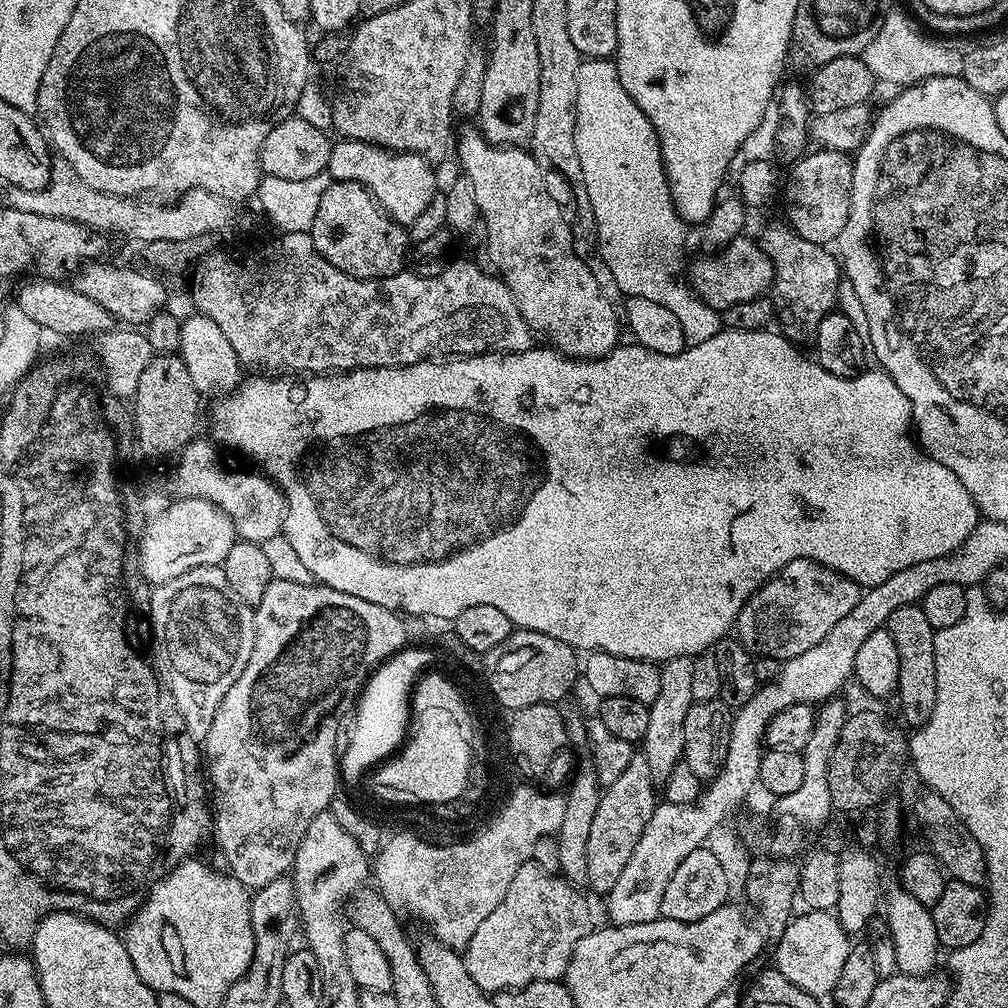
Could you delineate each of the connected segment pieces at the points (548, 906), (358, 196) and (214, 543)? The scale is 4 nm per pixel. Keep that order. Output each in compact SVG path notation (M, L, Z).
M533 862L522 865L506 898L463 949L470 978L489 994L524 988L539 980L560 980L567 973L574 946L594 930L592 908L584 895L561 875L547 873Z
M338 180L322 194L310 233L316 252L359 280L381 280L405 271L410 256L410 236L405 225L391 220L358 182Z
M176 498L173 501L165 512L158 513L156 517L153 515L147 521L138 537L140 575L152 586L170 582L170 578L178 578L178 574L186 574L186 570L194 570L198 566L221 565L230 548L238 541L234 522L217 504L202 498Z

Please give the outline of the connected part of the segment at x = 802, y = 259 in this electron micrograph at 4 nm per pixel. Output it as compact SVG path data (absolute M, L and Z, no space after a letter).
M780 224L770 225L758 236L758 243L776 268L770 299L775 305L774 316L778 324L780 320L779 331L789 340L801 342L807 336L808 339L815 337L822 318L826 318L826 314L837 307L842 264L833 253L833 257L828 253L829 249L825 245L806 242L806 238Z

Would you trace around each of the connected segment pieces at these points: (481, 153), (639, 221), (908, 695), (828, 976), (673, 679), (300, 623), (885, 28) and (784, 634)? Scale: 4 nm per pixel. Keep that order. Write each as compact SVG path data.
M472 126L472 128L464 128L461 130L459 129L458 132L458 139L455 141L454 144L454 156L457 156L458 159L460 159L460 168L466 174L466 179L468 181L468 184L472 189L474 190L474 202L478 202L478 210L480 211L480 219L484 220L486 222L486 230L488 231L488 253L490 254L490 258L495 262L496 264L496 272L499 273L499 275L502 277L504 284L506 287L510 290L510 294L514 294L514 302L518 302L518 310L522 310L522 318L526 318L526 322L529 324L530 327L532 327L533 333L539 334L540 332L542 335L545 336L547 343L551 345L555 351L560 352L563 354L563 356L570 356L573 360L599 360L600 357L604 356L608 352L612 351L613 348L617 347L618 341L621 339L620 336L620 326L622 330L622 324L620 321L620 324L618 321L616 321L616 312L614 309L612 309L613 301L609 299L609 297L604 296L602 294L602 290L598 290L598 282L594 282L594 274L590 274L590 270L586 266L586 262L582 262L582 258L578 258L578 254L574 250L574 246L572 245L572 226L569 220L569 217L566 215L565 209L564 212L562 209L560 209L560 204L558 201L555 200L554 197L552 197L552 192L550 189L548 189L548 184L546 181L544 181L544 176L546 176L545 169L542 169L538 166L538 162L533 158L531 151L525 150L523 147L520 146L494 146L491 144L488 139L484 136L483 132L480 131L479 127Z
M585 59L578 70L578 102L576 103L576 129L574 130L574 146L578 146L578 162L582 162L582 178L586 186L586 194L590 194L590 206L594 206L594 218L596 219L596 247L601 258L606 262L606 266L610 266L610 274L614 274L614 282L618 282L618 290L625 297L637 296L638 298L648 298L653 302L658 302L661 306L666 306L668 310L672 310L677 315L678 323L682 328L685 345L701 344L702 342L710 342L710 338L714 338L722 330L722 316L717 309L706 306L696 297L692 290L691 283L680 281L679 272L686 268L686 260L684 264L684 243L688 240L689 225L676 212L676 207L672 201L670 194L670 186L666 178L666 170L662 162L662 150L660 149L660 140L656 137L654 126L650 122L650 118L646 118L646 114L642 114L642 110L638 110L638 106L634 102L634 98L630 98L630 94L626 94L626 86L622 86L622 78L618 78L618 70L615 63L611 59L606 60L590 60Z
M920 604L898 606L890 614L886 625L894 646L898 646L898 686L895 699L900 699L900 712L911 726L919 726L934 714L934 698L938 698L938 674L934 666L934 638L936 633L926 619Z
M807 910L793 915L784 925L776 944L776 960L774 967L786 974L798 990L806 990L806 994L817 998L827 997L834 990L838 978L842 978L842 966L846 966L846 958L850 951L849 933L844 931L840 919L832 912L809 912Z
M693 657L668 658L659 665L662 687L658 689L658 698L648 705L650 722L642 741L642 755L650 762L650 778L653 784L662 786L666 778L670 778L674 766L684 759L684 743L686 742L686 714L690 714L690 706L694 702L691 696L693 685Z
M273 578L266 586L262 600L254 607L254 614L256 614L256 641L253 642L249 652L247 649L246 659L238 674L238 682L234 682L234 686L226 690L226 698L222 698L222 706L218 706L218 714L214 714L214 722L210 724L208 736L202 742L202 752L206 757L206 776L210 781L210 800L214 805L214 840L216 836L216 844L220 847L225 862L228 863L227 871L249 890L265 888L267 884L285 875L295 865L302 834L306 834L310 822L314 822L318 814L329 811L332 801L338 796L336 792L338 745L342 740L340 723L343 722L344 715L348 711L348 715L353 711L372 673L388 657L403 649L409 643L407 640L410 640L409 629L399 620L401 617L393 609L378 606L374 602L366 602L366 598L358 598L354 594L342 594L342 590L334 590L319 582L303 584L282 582Z
M894 6L887 12L877 37L866 46L860 57L879 83L900 84L896 86L905 88L932 77L961 77L967 52L964 42L959 37L934 37L925 32L923 25L905 9Z
M795 560L781 568L776 575L770 577L742 606L734 625L735 639L739 640L749 652L769 656L775 662L783 662L798 654L806 654L810 646L818 646L854 606L858 606L862 595L861 585L855 584L834 568L827 568L813 560Z

